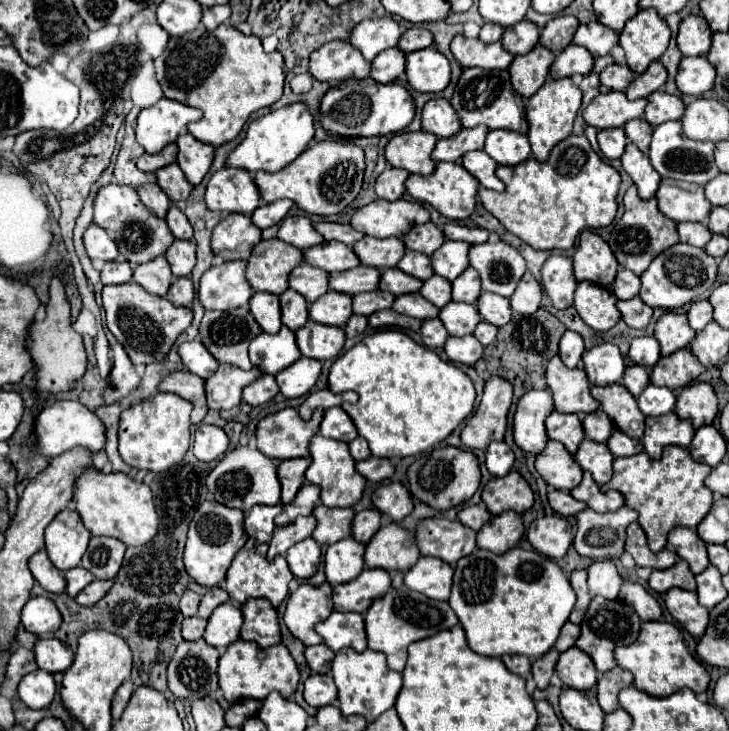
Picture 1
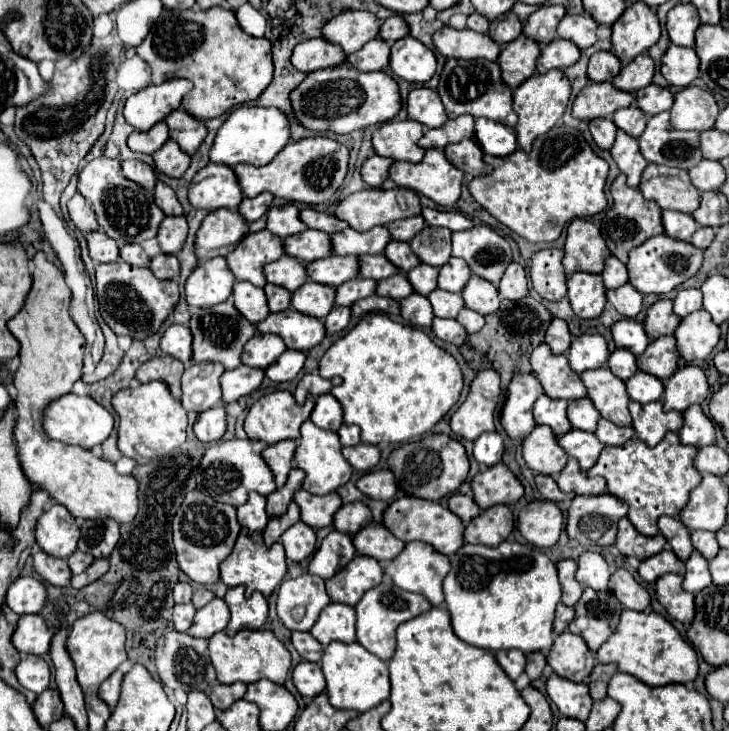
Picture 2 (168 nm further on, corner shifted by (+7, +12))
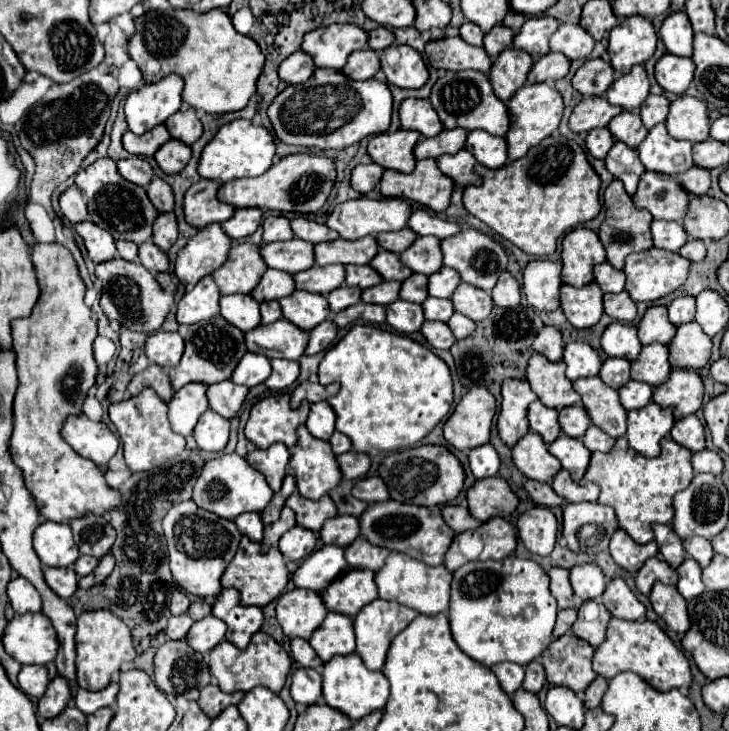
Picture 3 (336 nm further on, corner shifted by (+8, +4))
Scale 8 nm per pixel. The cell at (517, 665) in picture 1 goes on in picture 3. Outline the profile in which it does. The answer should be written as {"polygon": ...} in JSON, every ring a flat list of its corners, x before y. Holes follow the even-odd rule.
{"polygon":[[510,662,496,664,496,666,492,666,492,672,498,676,500,686,508,696,512,696,524,680,524,668,518,664,510,664]]}

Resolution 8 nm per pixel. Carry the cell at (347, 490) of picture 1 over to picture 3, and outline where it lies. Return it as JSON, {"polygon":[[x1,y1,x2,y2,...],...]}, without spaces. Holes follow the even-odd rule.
{"polygon":[[298,426,298,444,288,466,294,470,300,494,310,500,322,498,342,480,342,472,330,444,314,438,304,426]]}

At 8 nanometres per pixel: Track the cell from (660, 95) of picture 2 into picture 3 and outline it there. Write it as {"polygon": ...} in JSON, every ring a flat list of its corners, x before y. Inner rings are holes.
{"polygon":[[648,94,648,98,644,100,644,104,640,108,640,116,642,116,644,126,652,128,654,124,664,122,668,116,668,108,670,108,670,102,664,96]]}

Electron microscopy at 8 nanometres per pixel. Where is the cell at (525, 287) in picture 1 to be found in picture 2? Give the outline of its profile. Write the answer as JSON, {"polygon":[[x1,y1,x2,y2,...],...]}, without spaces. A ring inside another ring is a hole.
{"polygon":[[511,262,501,278,499,294,509,300,521,300,523,296,527,296,527,292,529,292,529,286,527,286,527,274,523,266,517,262]]}

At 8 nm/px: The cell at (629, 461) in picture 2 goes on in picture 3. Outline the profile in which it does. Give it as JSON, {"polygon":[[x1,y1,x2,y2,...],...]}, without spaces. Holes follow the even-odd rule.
{"polygon":[[670,436,660,442,660,456,646,458,630,448,625,437,616,440,610,452,592,452,588,470,582,482,596,482,600,486,600,504,612,506,620,528,630,534,638,544,646,544,652,540,652,524,670,524,674,516,672,498,682,488,688,488,692,478,692,452,680,444,676,444]]}

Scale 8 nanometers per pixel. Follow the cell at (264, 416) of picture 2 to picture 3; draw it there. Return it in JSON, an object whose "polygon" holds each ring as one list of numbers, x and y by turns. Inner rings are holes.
{"polygon":[[268,396,256,402,250,410,244,434,258,448,268,448,274,442,286,444,290,450,296,446,296,428,306,422,308,404,304,402,298,410,290,408,290,396]]}

